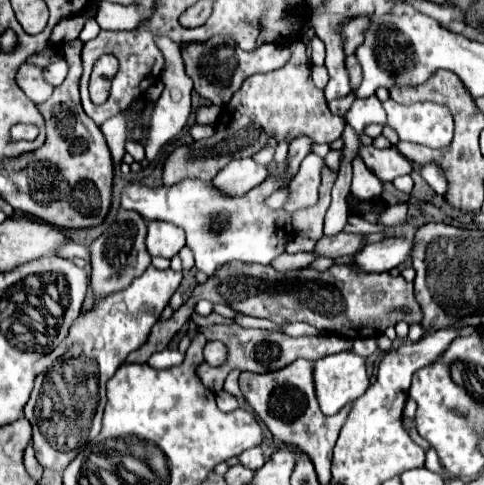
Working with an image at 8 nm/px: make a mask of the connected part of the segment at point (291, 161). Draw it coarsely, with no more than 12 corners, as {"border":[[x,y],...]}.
{"border":[[296,137],[288,149],[288,167],[298,171],[300,161],[312,153],[314,141]]}

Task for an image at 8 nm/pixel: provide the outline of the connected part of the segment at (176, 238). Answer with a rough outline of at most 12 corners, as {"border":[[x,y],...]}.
{"border":[[150,221],[146,247],[152,257],[172,259],[186,243],[182,229]]}

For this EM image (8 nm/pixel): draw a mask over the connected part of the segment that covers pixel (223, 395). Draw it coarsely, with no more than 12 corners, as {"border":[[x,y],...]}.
{"border":[[226,391],[216,393],[218,409],[238,409],[238,399]]}

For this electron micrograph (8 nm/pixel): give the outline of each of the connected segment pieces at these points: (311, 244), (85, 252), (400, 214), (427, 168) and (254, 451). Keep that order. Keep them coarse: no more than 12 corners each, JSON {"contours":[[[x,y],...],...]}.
{"contours":[[[292,237],[286,251],[314,251],[318,241]],[[66,243],[58,255],[90,261],[90,249],[82,243]],[[384,207],[380,225],[392,227],[406,219],[406,207]],[[438,163],[422,167],[422,177],[444,197],[448,179]],[[252,447],[240,455],[240,463],[258,469],[266,463],[262,447]]]}

